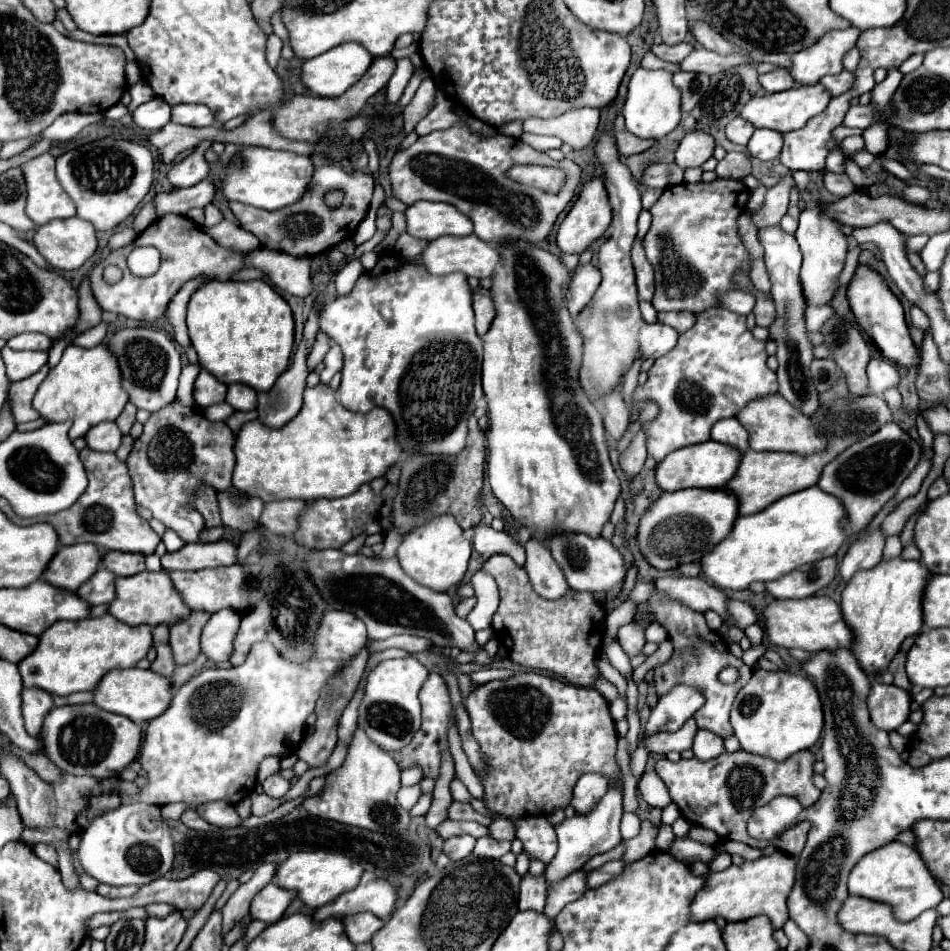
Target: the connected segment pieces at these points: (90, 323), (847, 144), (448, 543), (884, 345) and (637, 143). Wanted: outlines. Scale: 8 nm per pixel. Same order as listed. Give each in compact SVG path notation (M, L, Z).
M85 276L77 288L77 294L79 294L79 322L71 328L71 330L65 330L63 334L59 334L59 338L53 340L59 342L63 338L69 338L69 336L79 336L83 334L85 330L97 326L101 322L101 314L103 310L99 310L99 304L95 302L93 294L91 294L91 282L89 282L89 276Z
M849 136L849 138L845 138L845 140L841 142L841 148L843 148L845 158L847 158L847 160L853 160L855 152L865 150L865 146L863 146L863 136Z
M447 514L409 532L397 550L397 560L403 566L403 570L415 582L435 592L449 592L455 586L459 586L459 582L467 572L469 556L471 556L471 542L465 538L465 532L455 522L455 518Z
M859 264L847 286L847 300L857 318L857 324L865 330L865 334L873 340L873 344L879 348L879 352L887 360L891 360L899 366L917 366L919 364L919 350L915 348L915 344L909 336L909 328L903 318L903 306L879 272L875 272L869 266Z
M621 114L615 118L615 142L617 142L619 154L623 154L623 156L631 156L631 154L645 152L647 148L651 148L655 144L653 138L649 138L649 140L635 138L635 134L631 134L625 128L625 122L623 122L623 116Z

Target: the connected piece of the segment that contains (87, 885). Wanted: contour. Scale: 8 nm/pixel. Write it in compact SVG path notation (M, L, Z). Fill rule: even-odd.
M75 852L71 854L71 864L73 864L73 870L75 870L75 874L79 876L79 882L81 882L81 886L83 886L85 890L95 890L99 882L95 880L95 878L91 878L87 872L83 872L83 870L81 870L81 866L79 866L79 860L77 860L77 854L75 854Z

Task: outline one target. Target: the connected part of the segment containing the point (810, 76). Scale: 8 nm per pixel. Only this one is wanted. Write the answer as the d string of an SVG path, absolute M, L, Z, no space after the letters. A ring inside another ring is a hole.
M849 26L847 30L831 30L815 42L815 46L803 48L793 54L791 76L799 84L819 82L825 74L839 74L845 70L843 58L855 46L861 30Z

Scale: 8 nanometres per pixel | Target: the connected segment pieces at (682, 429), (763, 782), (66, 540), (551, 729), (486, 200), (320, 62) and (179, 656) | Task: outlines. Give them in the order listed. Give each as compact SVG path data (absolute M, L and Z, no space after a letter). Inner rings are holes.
M709 308L697 314L695 326L679 336L677 346L669 354L655 360L649 370L647 382L633 394L633 420L639 418L639 404L643 400L651 398L659 406L659 416L653 422L643 424L643 428L647 430L647 452L655 458L655 462L661 462L669 452L677 448L707 442L709 430L715 422L733 418L739 414L739 410L743 410L743 406L747 406L747 402L777 392L777 376L767 368L765 344L765 340L753 338L747 328L745 316L739 316L727 308Z
M739 750L733 754L725 752L719 758L707 762L701 762L697 758L669 762L667 758L661 758L655 766L655 772L667 786L671 800L679 806L685 820L703 828L711 828L725 840L737 840L753 848L765 848L767 842L755 840L747 834L745 824L751 812L779 794L793 796L803 806L815 804L815 800L821 796L821 790L817 790L815 796L815 786L811 782L813 762L815 758L811 756L809 750L797 752L783 762L775 762L771 758Z
M91 448L81 450L79 456L85 464L89 478L89 486L85 494L81 494L81 498L71 508L59 514L37 518L37 522L49 522L59 536L59 544L63 546L91 542L103 550L153 554L159 544L159 536L151 530L147 520L135 514L133 486L127 474L127 464L117 460L117 456L111 452L95 452Z
M521 672L509 680L493 680L479 686L467 698L465 708L471 718L473 736L487 762L481 786L485 792L485 808L493 814L493 818L517 820L525 816L547 816L551 810L559 806L565 808L569 804L579 774L599 772L611 778L619 770L615 764L617 730L607 700L595 688L565 684L557 678L535 672Z
M457 124L447 130L437 130L427 136L419 136L413 146L409 146L407 150L399 150L389 164L389 178L391 178L391 186L393 186L393 196L399 198L401 202L405 202L407 206L415 204L417 200L449 202L449 204L457 206L463 214L467 214L473 220L475 234L485 242L509 244L513 240L525 240L529 244L539 244L553 228L559 212L563 212L565 206L569 204L569 200L573 198L575 188L579 186L579 180L581 180L581 168L571 160L555 162L547 154L537 154L531 146L523 144L519 138L509 138L503 134L497 134L493 138L477 138L475 134L469 132L467 126ZM519 164L523 164L523 166L525 164L553 166L553 168L565 170L567 178L565 178L563 190L559 190L559 194L551 194L551 192L511 180L507 176L507 172Z
M343 42L343 46L335 46L331 50L327 50L325 54L319 54L319 58L311 58L305 60L303 68L301 68L301 82L319 96L327 96L327 98L335 98L343 92L347 92L371 66L373 56L359 46L359 42Z
M193 610L189 614L189 618L171 626L169 644L173 648L173 656L175 656L177 664L187 664L199 654L199 650L201 650L199 636L201 636L201 630L207 624L207 620L209 620L207 612Z

